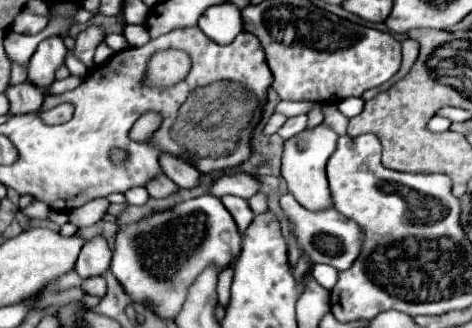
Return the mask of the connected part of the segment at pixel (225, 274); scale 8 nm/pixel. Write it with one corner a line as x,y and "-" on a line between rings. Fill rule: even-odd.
233,263
229,267
225,267
219,273
219,285
217,285
217,295
219,295
219,303
225,307
229,303
229,287
231,287
231,271
233,271

